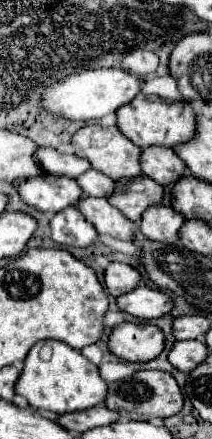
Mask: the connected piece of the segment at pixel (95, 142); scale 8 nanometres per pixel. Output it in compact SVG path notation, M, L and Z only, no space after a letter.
M99 124L83 126L73 136L71 144L77 156L89 160L95 170L111 176L113 180L141 176L141 150L117 128L105 128Z

